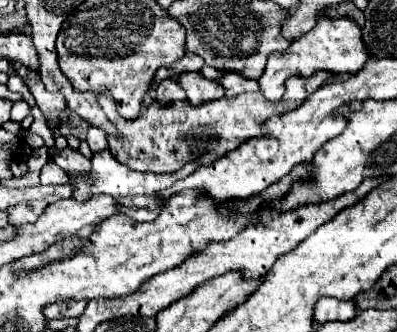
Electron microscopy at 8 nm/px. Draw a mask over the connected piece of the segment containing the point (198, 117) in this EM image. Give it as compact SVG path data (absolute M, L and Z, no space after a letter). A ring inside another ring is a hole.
M325 71L318 72L309 79L303 79L301 89L295 91L297 99L295 97L291 97L291 99L285 97L289 93L287 91L289 87L295 89L295 85L287 85L289 83L289 79L287 79L283 99L281 98L281 101L277 101L277 103L267 101L261 93L243 93L243 95L237 95L237 97L221 97L217 101L203 103L199 107L193 107L187 101L177 101L177 103L173 103L169 107L159 105L157 101L153 101L133 121L127 121L117 113L109 91L97 93L97 99L99 99L99 105L103 107L105 115L109 117L109 121L121 133L121 137L115 137L115 135L109 137L109 149L121 163L125 163L129 169L135 169L135 171L173 173L173 171L179 171L185 163L197 163L199 167L207 167L213 161L217 161L219 157L223 157L223 153L229 153L231 149L237 149L243 141L263 135L261 125L269 117L297 109L327 79L331 79L331 74ZM227 99L231 99L231 113L227 113Z

